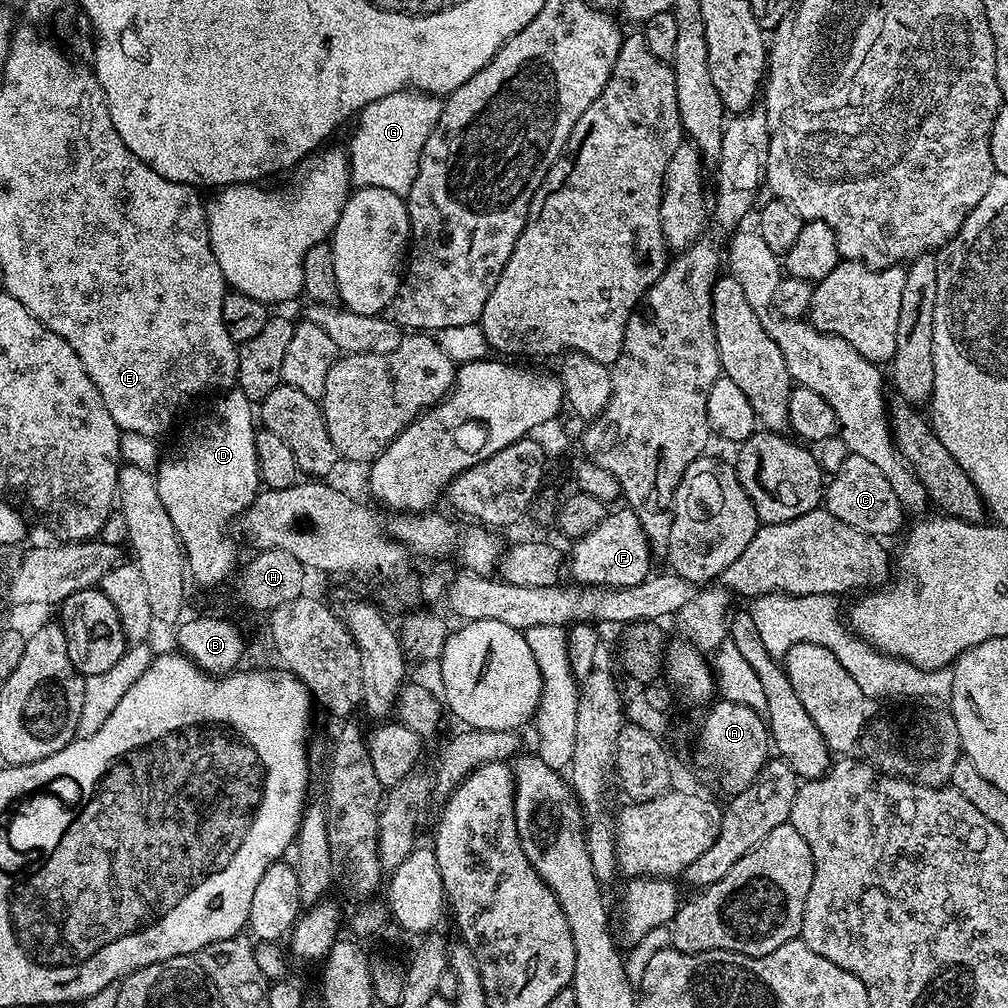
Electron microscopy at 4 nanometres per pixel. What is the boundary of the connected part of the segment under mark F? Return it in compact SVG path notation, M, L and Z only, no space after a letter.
M620 507L609 511L608 517L598 522L594 530L590 530L573 543L576 545L572 548L573 578L571 579L577 585L621 589L637 586L653 571L652 555L654 552L649 545L645 525L641 524L631 508Z

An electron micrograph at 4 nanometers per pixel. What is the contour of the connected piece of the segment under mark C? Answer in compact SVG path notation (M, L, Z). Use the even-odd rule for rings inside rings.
M851 454L845 457L840 464L840 469L827 481L823 507L842 522L846 522L846 525L864 531L868 535L879 538L894 535L899 530L900 523L906 519L904 507L898 502L898 494L894 494L890 482L886 482L882 470L878 470L874 462Z

